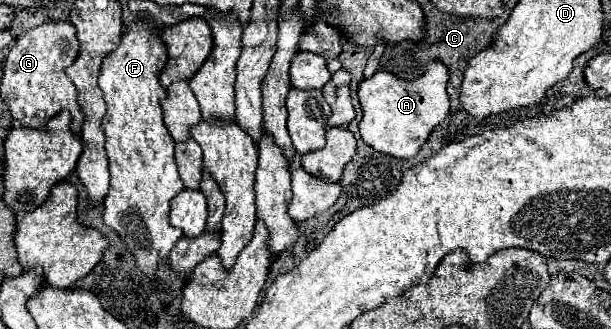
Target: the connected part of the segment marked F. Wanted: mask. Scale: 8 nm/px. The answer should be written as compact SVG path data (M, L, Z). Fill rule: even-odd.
M132 24L118 48L104 60L102 74L98 78L98 86L104 92L106 100L106 116L102 118L102 130L106 134L106 152L110 160L110 192L104 198L104 224L118 232L130 254L136 258L136 266L146 276L156 276L160 268L160 260L168 260L174 244L182 238L182 230L174 228L168 222L170 200L184 188L176 164L174 164L174 138L166 130L162 122L160 100L166 96L166 90L158 82L158 72L164 68L168 60L168 52L158 36L158 30L152 24Z

